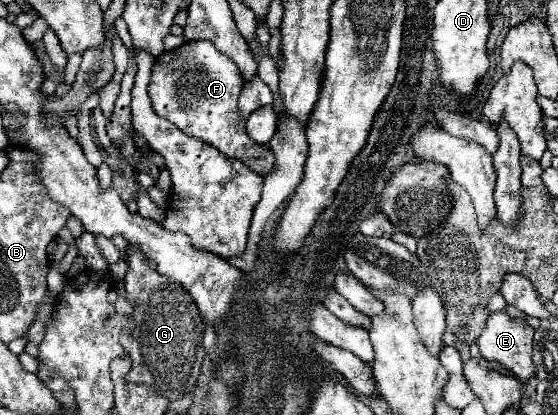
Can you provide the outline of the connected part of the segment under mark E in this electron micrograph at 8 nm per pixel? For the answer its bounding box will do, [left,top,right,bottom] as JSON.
[478,312,536,382]

